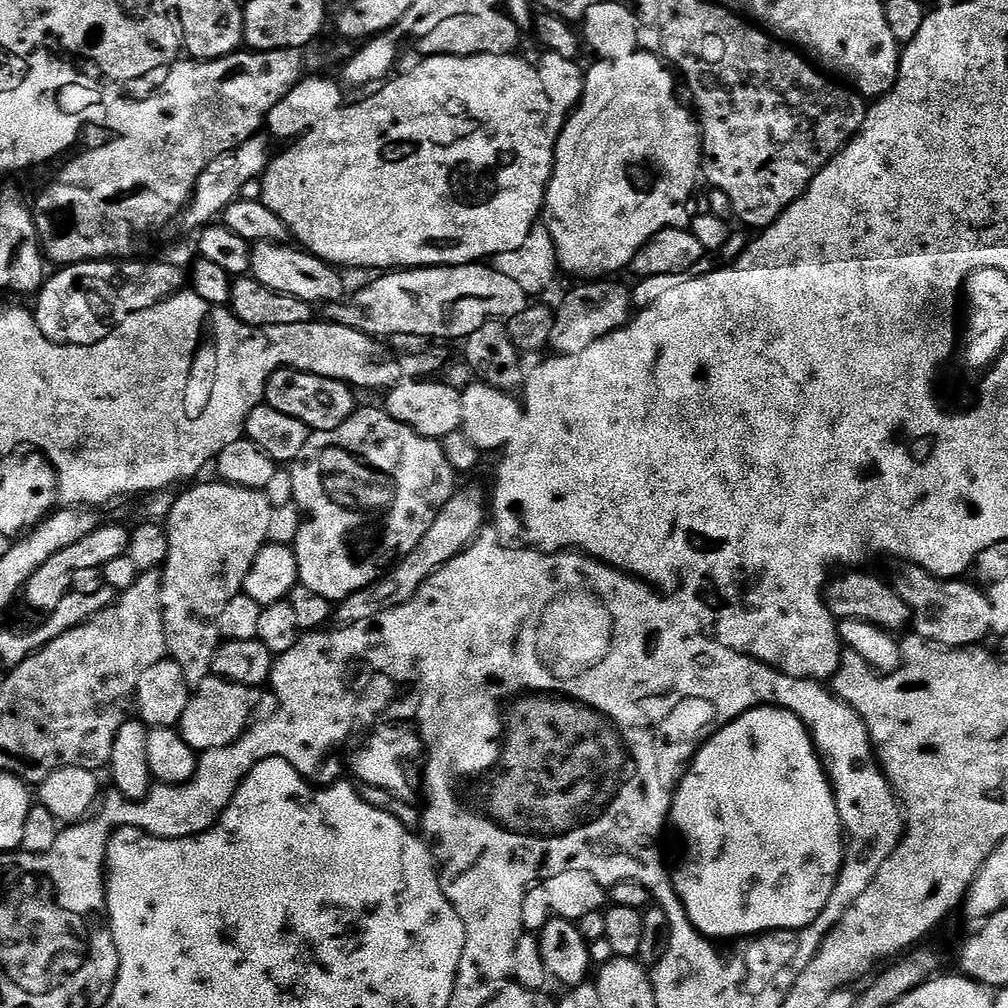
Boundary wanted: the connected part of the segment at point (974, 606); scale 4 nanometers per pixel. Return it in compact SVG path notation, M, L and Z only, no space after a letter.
M908 566L905 569L905 572L894 580L894 587L906 602L906 606L910 606L911 627L915 635L942 648L971 648L990 636L992 632L990 602L975 583L963 584L965 581L960 578L942 580L915 566Z

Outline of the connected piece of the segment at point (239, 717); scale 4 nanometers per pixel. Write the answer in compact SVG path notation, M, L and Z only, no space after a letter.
M215 674L209 676L207 680L195 685L194 691L188 697L188 705L186 710L182 710L178 725L180 736L186 738L188 745L198 754L230 746L248 731L253 719L252 711L256 708L256 696L257 689L247 688L245 684L236 684L233 680L224 680Z

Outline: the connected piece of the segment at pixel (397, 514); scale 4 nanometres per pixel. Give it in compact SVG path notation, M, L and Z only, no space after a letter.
M376 406L376 408L357 407L356 412L350 418L346 418L346 422L342 422L342 426L338 426L334 430L326 430L324 433L328 435L328 460L322 456L320 462L322 462L322 466L328 466L328 468L322 468L322 470L328 470L328 500L326 500L326 492L324 492L324 488L320 486L320 480L318 480L318 468L320 468L318 460L312 460L312 458L316 458L316 454L320 450L320 440L322 440L320 432L312 432L309 435L306 446L302 446L302 454L298 454L298 458L292 461L290 465L293 496L291 496L291 499L303 516L300 529L296 535L294 551L298 558L300 584L314 590L314 594L322 594L322 598L339 602L350 598L350 594L371 586L374 581L380 579L382 570L391 569L402 557L410 554L410 550L414 550L414 546L418 546L418 542L422 542L422 538L426 538L426 530L430 530L430 526L434 526L434 518L438 518L442 506L446 506L446 502L450 499L452 493L456 491L458 474L450 466L450 462L446 462L446 454L442 454L440 441L426 438L422 434L418 434L410 426L390 418L390 414L380 406Z

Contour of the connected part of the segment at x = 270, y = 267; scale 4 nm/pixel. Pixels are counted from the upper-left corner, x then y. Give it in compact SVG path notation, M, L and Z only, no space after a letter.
M258 241L252 244L250 275L262 282L262 286L278 290L278 294L294 294L294 298L302 298L313 306L335 304L345 299L344 280L336 272L339 271L333 265L313 256L300 246L274 241Z

